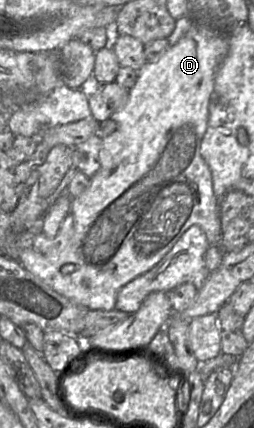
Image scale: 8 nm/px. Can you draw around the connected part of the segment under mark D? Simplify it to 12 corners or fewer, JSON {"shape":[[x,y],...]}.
{"shape":[[194,22],[100,123],[73,237],[28,272],[87,310],[190,226],[227,34]]}

